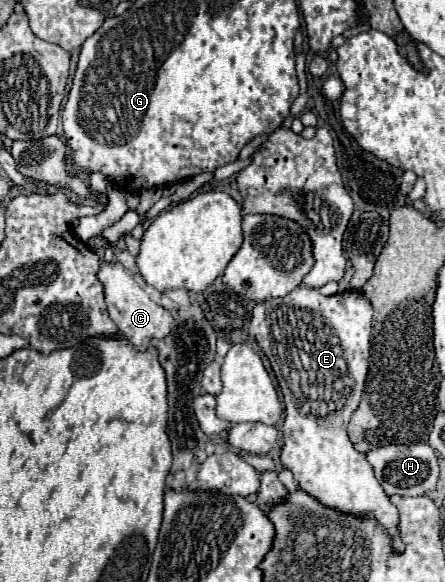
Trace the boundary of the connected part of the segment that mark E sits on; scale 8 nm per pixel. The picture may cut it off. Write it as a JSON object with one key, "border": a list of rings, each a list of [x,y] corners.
{"border":[[[301,285],[285,297],[257,303],[251,313],[249,335],[255,337],[269,357],[283,391],[283,467],[289,469],[299,487],[321,505],[359,519],[373,515],[391,537],[391,549],[401,553],[405,545],[397,535],[397,509],[375,479],[373,467],[365,455],[355,451],[347,435],[347,423],[365,387],[371,349],[371,317],[373,305],[359,291],[325,297],[317,289]]]}

